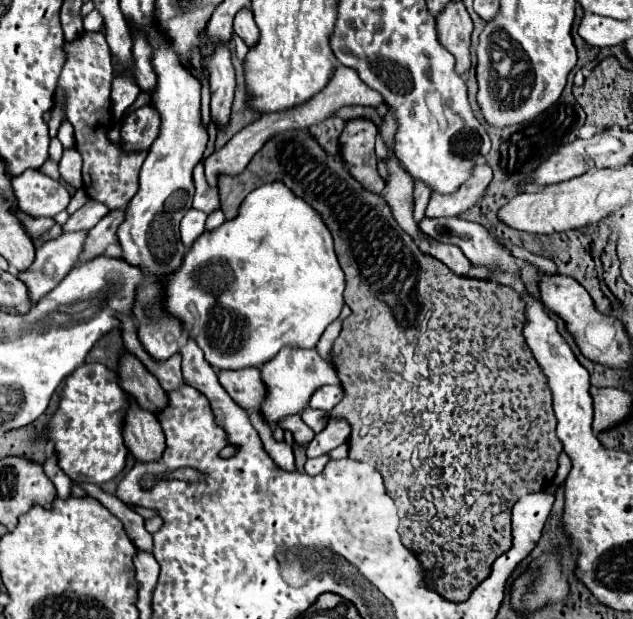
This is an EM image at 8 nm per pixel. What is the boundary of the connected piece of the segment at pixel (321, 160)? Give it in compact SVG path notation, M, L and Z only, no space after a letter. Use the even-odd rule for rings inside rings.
M308 129L298 131L298 133L276 133L276 137L270 137L264 147L252 157L252 161L248 163L248 167L240 173L240 175L220 175L218 179L218 191L220 191L220 201L222 201L222 211L226 215L226 219L234 219L238 215L238 209L242 205L242 201L246 199L246 195L254 189L258 189L260 185L272 183L272 181L282 181L296 197L304 199L310 207L314 207L320 217L324 219L324 225L330 229L332 237L334 237L334 247L336 247L336 255L340 261L340 267L346 275L346 291L344 291L344 301L346 305L350 305L352 313L350 317L344 321L342 325L342 333L338 335L338 339L332 345L332 363L336 367L336 373L340 377L342 389L344 389L344 399L330 411L330 417L334 419L344 419L350 425L350 437L348 437L348 445L346 443L340 445L329 453L331 459L341 459L350 457L354 461L362 461L362 463L370 463L372 467L378 469L378 473L384 479L386 491L388 495L394 499L396 507L398 507L398 517L400 517L400 539L404 543L404 547L408 547L416 559L422 563L422 569L428 577L428 583L432 585L432 589L436 593L440 593L440 597L444 597L446 601L452 603L462 603L470 597L470 593L490 575L492 571L492 563L508 551L508 547L512 547L512 535L510 535L510 509L516 503L516 499L520 499L522 495L528 493L538 493L542 491L546 485L552 483L556 469L558 469L558 455L562 451L562 441L556 437L556 417L552 411L552 391L548 387L548 379L542 373L540 365L536 363L530 347L526 345L526 339L522 335L524 325L526 325L526 305L520 299L520 295L506 285L494 283L494 281L478 281L478 279L468 279L468 277L458 277L452 269L444 267L444 263L440 263L438 259L432 259L430 255L422 253L418 249L418 245L414 243L414 239L400 229L400 225L396 223L396 219L392 217L392 211L388 207L388 203L384 201L382 195L374 195L370 191L364 193L364 187L346 171L342 159L338 157L330 157L320 143L310 135ZM406 365L426 365L426 377L410 377L414 375L412 371L406 371Z

